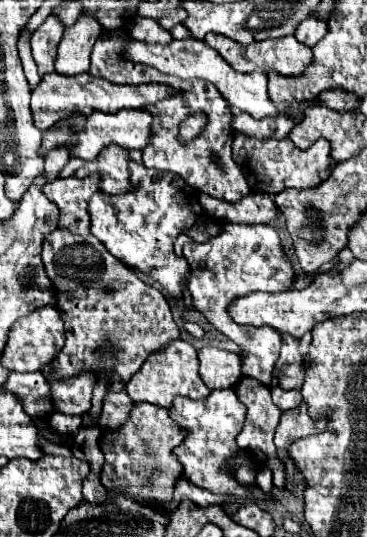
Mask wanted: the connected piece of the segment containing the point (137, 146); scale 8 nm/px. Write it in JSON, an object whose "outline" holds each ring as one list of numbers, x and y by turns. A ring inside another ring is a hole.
{"outline":[[120,110,116,114,92,114,88,116,86,122,86,130,82,134,74,134,68,128,64,130,46,130,44,132,44,140,42,140,42,150,40,154,44,156,46,150,52,150,54,146,66,146,70,150,70,154,74,154,76,158,82,160,96,160,96,156,108,146,108,144,118,144,126,150,144,150,150,140,154,138,154,130,152,130,152,114,146,110]]}

